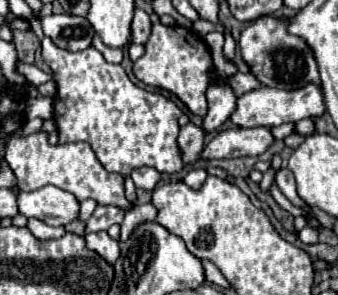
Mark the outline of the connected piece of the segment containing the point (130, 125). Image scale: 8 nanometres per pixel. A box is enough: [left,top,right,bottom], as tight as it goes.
[41,37,187,175]

